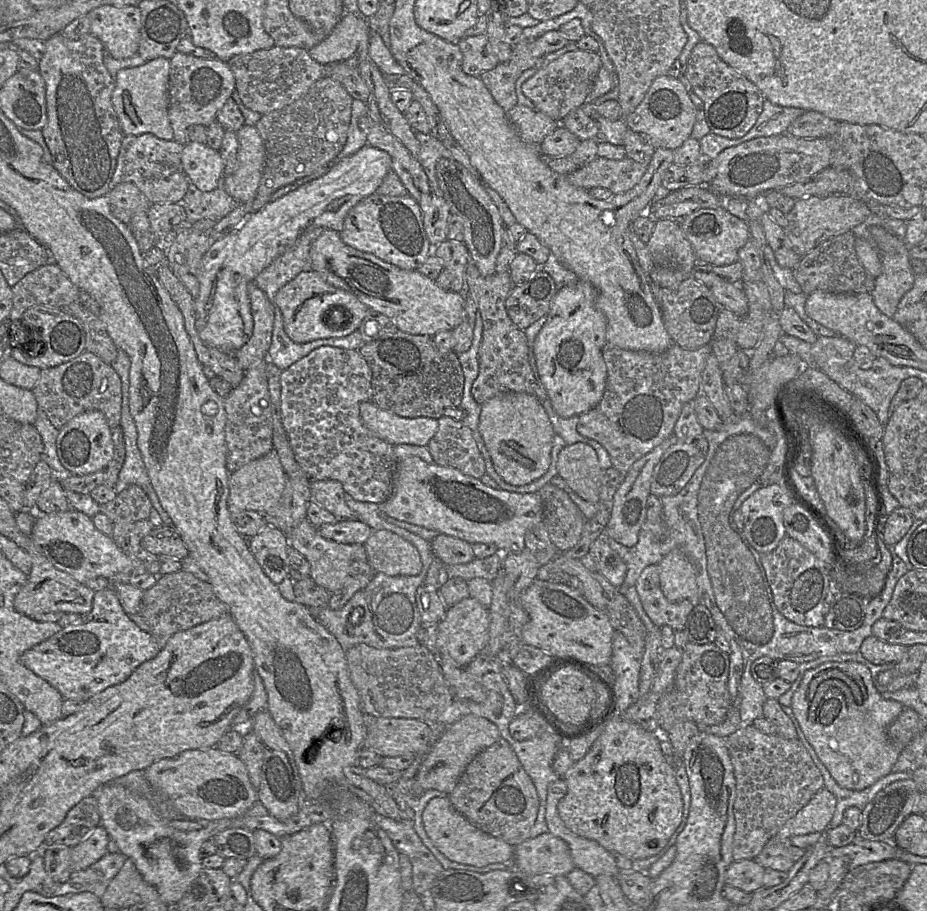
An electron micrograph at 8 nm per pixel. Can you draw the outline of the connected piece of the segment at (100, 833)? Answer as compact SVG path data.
M96 827L80 844L71 848L72 872L86 869L106 855L109 842L107 831Z

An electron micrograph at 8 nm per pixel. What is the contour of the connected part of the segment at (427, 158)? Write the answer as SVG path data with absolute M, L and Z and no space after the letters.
M416 132L416 138L420 143L420 152L417 156L417 160L428 177L431 191L437 196L443 197L436 176L436 165L439 159L452 159L453 156L443 143L432 134Z

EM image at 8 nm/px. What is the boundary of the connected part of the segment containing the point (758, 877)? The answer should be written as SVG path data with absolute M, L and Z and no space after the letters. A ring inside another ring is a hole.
M753 859L733 861L725 874L725 885L753 893L763 887L765 868Z

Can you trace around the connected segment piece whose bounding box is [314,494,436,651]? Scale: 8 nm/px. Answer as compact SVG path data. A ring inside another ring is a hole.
M345 494L345 501L355 513L357 520L367 524L374 530L389 530L404 538L418 550L422 560L422 570L416 576L388 576L384 573L376 573L370 583L356 592L353 597L340 609L333 610L323 607L315 612L314 617L338 640L345 651L349 648L364 643L375 648L400 648L419 645L416 634L422 625L420 612L416 603L416 593L419 587L424 585L429 567L436 558L430 542L423 538L389 523L382 506L354 500ZM356 607L364 609L362 621L352 625L350 616Z

